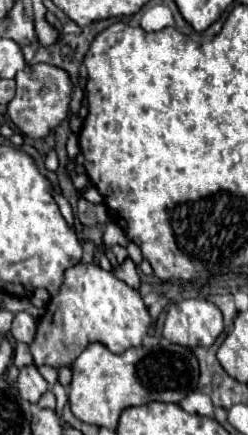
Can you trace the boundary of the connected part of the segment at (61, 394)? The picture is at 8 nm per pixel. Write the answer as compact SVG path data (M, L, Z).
M53 384L53 386L51 386L51 392L53 392L55 398L57 398L57 408L55 408L55 412L61 414L63 406L67 404L67 390L65 390L61 384Z

